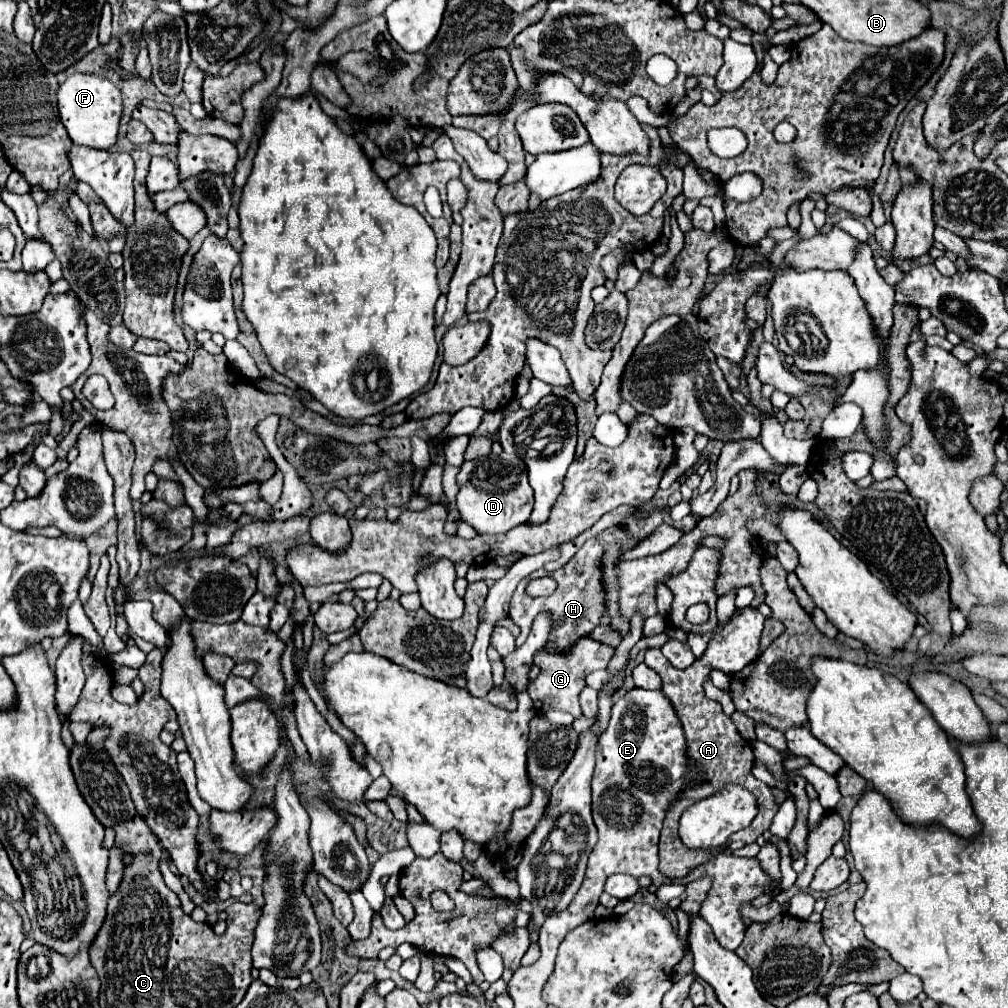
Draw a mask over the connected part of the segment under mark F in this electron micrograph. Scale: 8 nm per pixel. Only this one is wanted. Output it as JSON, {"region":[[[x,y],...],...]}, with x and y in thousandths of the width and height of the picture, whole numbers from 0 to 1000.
{"region":[[[69,74],[58,88],[58,110],[71,142],[93,148],[109,148],[115,144],[121,116],[121,92],[111,80],[99,74]]]}

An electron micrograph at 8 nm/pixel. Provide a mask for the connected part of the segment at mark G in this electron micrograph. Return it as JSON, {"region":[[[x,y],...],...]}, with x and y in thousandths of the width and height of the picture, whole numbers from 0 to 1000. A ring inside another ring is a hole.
{"region":[[[585,632],[575,634],[565,646],[562,646],[558,650],[542,648],[536,644],[530,652],[530,658],[536,662],[536,670],[532,672],[532,676],[528,676],[524,680],[524,689],[530,697],[530,703],[534,703],[534,705],[558,703],[558,705],[567,707],[569,711],[575,711],[577,705],[575,705],[573,691],[575,691],[577,684],[581,682],[581,670],[591,664],[601,664],[607,652],[609,652],[609,642],[603,642]]]}

